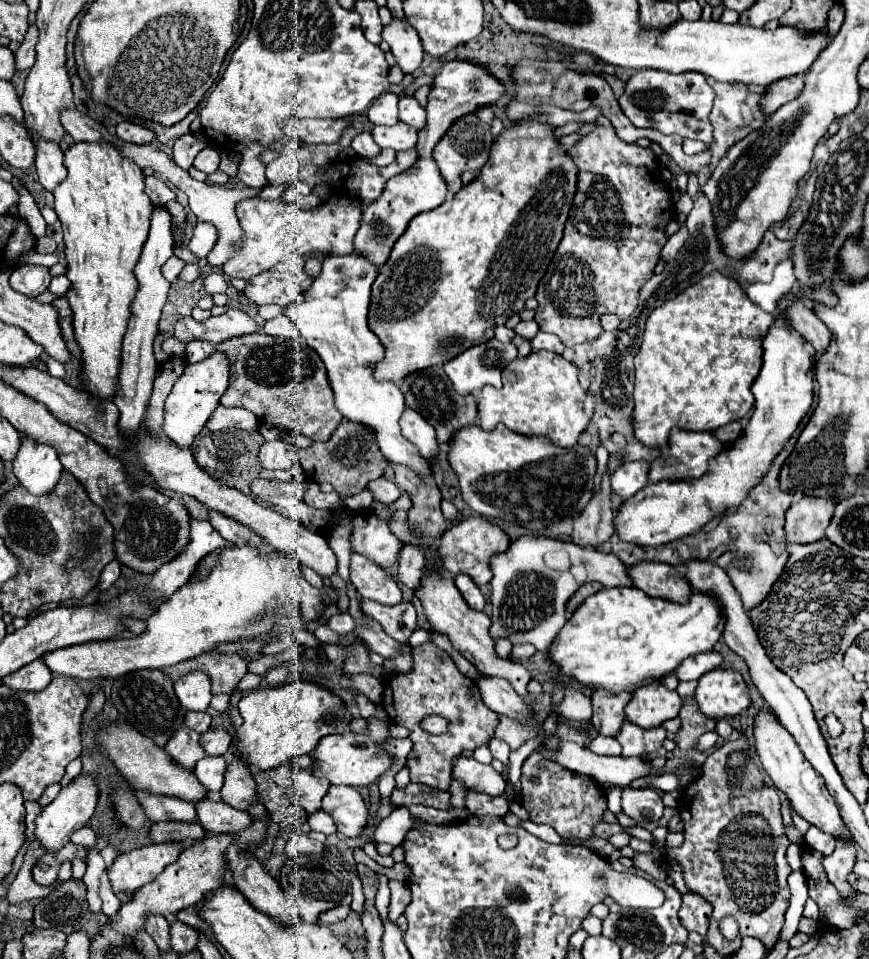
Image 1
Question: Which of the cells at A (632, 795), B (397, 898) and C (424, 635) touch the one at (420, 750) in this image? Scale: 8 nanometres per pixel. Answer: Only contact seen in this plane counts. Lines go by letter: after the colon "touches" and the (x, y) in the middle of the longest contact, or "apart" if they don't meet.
A: apart
B: apart
C: touches (423, 644)

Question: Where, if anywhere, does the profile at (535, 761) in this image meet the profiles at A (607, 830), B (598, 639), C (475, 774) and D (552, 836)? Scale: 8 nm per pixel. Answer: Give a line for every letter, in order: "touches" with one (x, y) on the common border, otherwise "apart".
A: touches (595, 827)
B: apart
C: apart
D: touches (550, 826)

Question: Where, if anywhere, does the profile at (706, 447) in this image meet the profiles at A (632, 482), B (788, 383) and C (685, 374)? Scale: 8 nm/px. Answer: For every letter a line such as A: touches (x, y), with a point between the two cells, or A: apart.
A: touches (647, 473)
B: touches (689, 478)
C: touches (684, 430)

